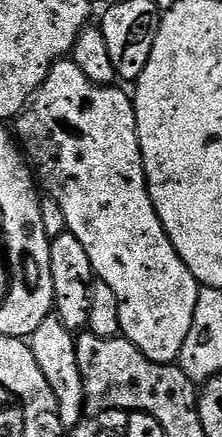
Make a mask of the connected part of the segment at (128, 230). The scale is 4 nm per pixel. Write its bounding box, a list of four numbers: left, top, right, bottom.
[17,58,200,363]

